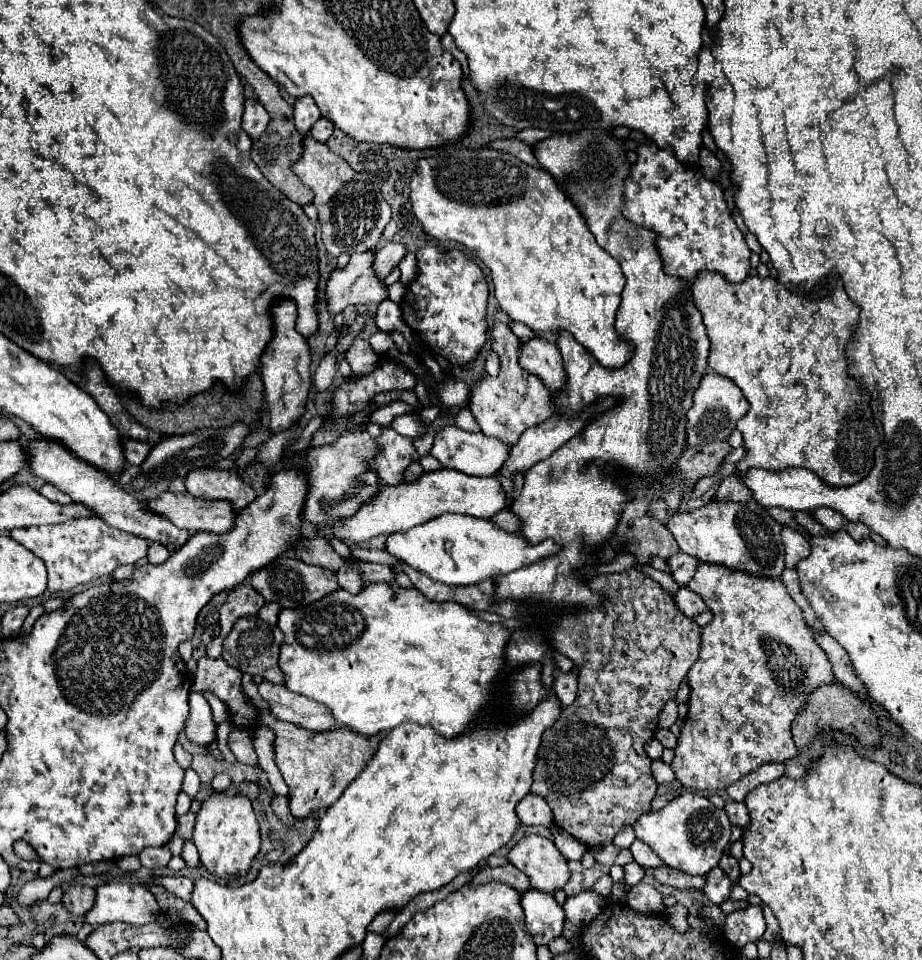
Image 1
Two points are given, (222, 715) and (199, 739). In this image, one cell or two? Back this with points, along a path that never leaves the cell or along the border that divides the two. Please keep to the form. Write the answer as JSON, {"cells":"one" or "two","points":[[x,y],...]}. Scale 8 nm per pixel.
{"cells":"two","points":[[203,693],[205,699],[211,706],[213,720],[217,727]]}

